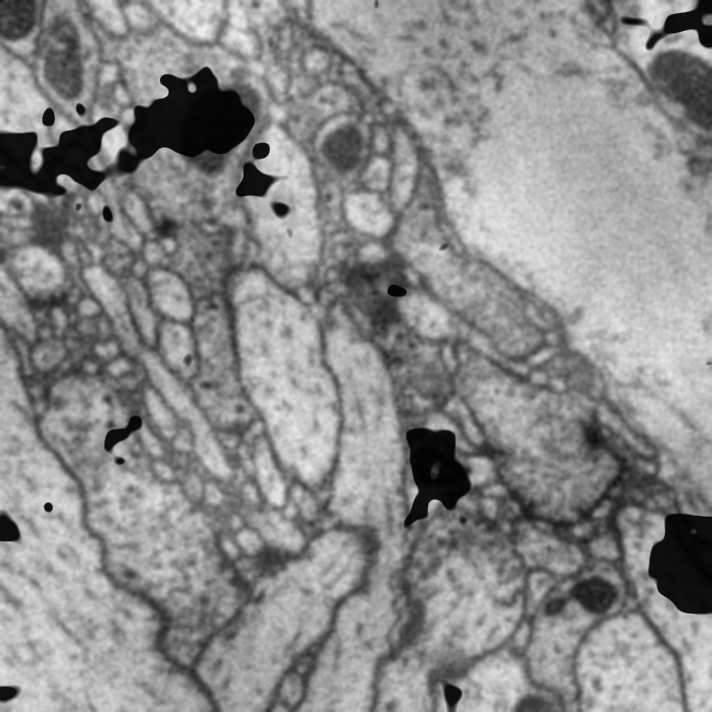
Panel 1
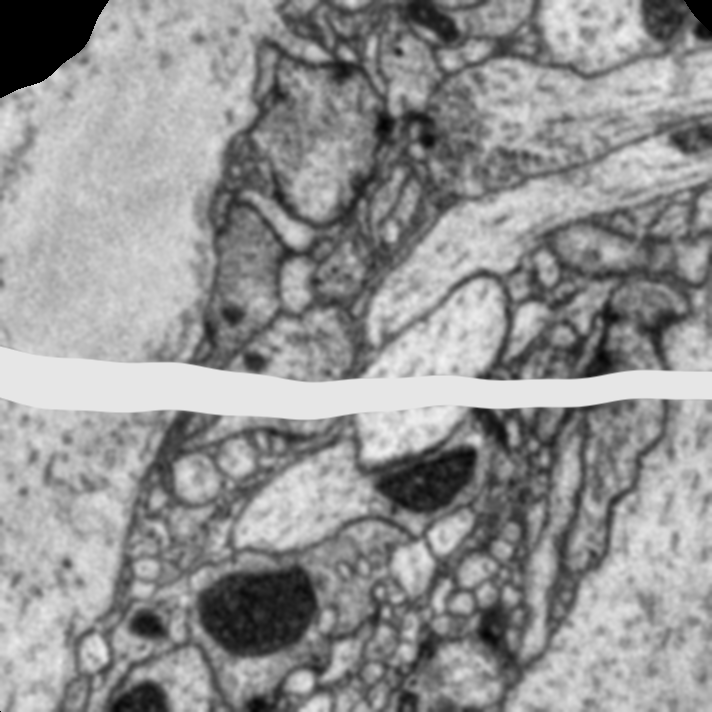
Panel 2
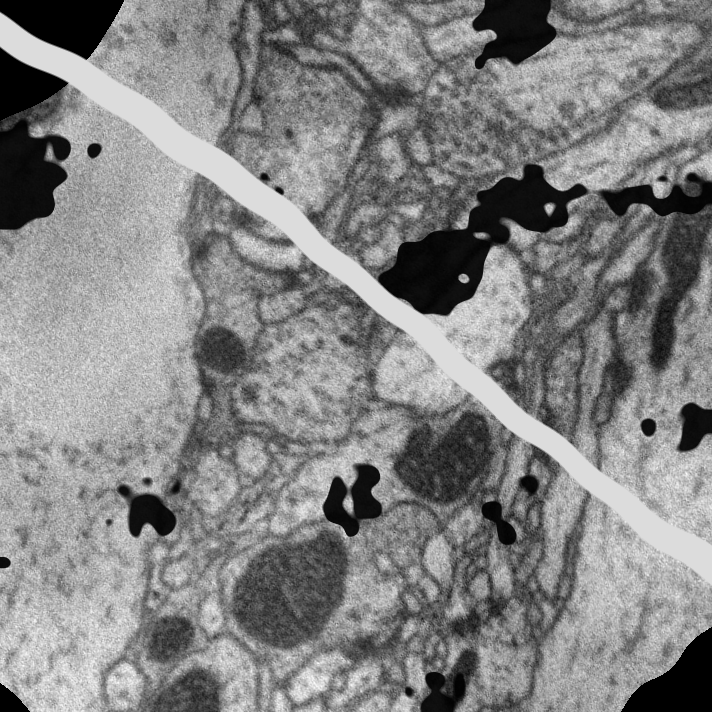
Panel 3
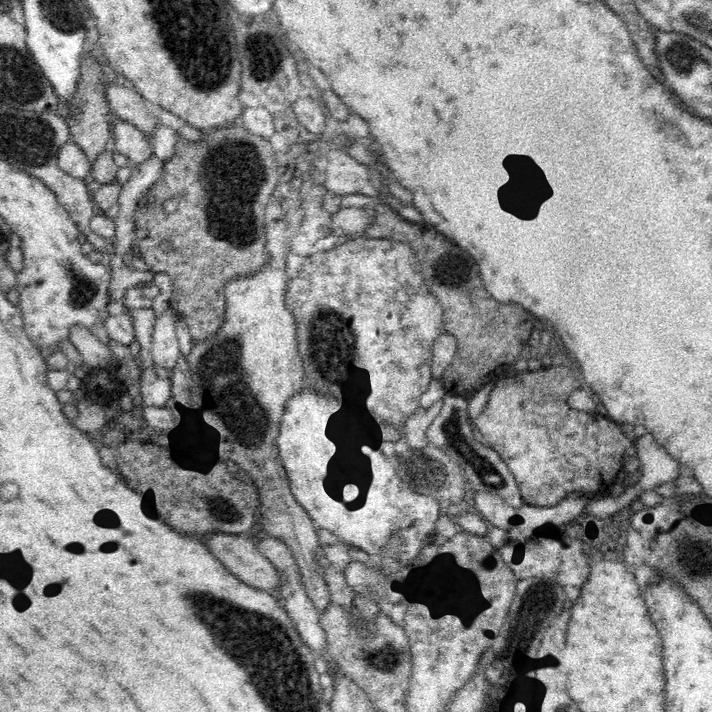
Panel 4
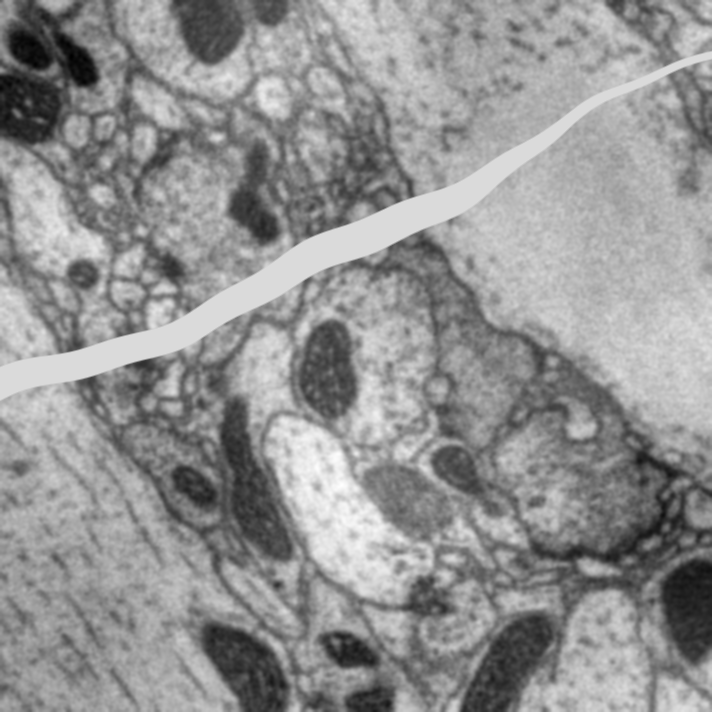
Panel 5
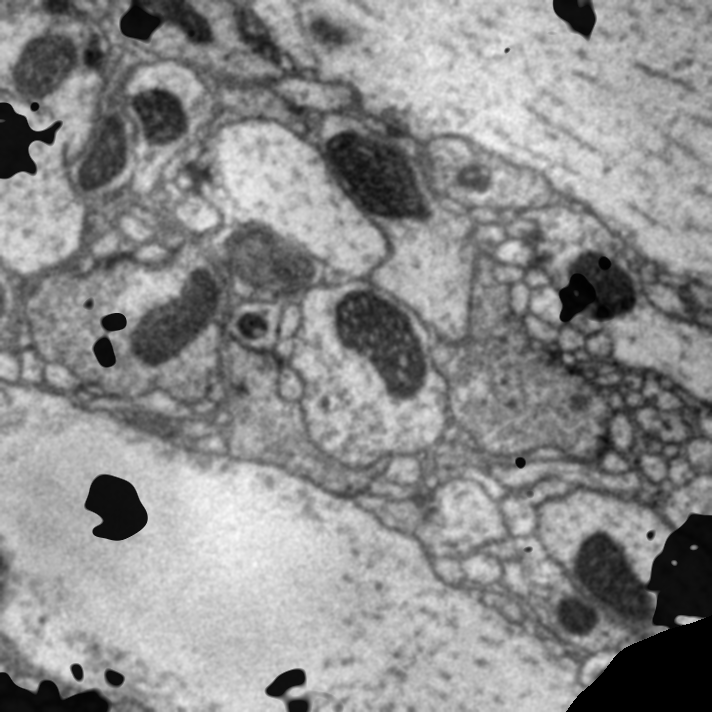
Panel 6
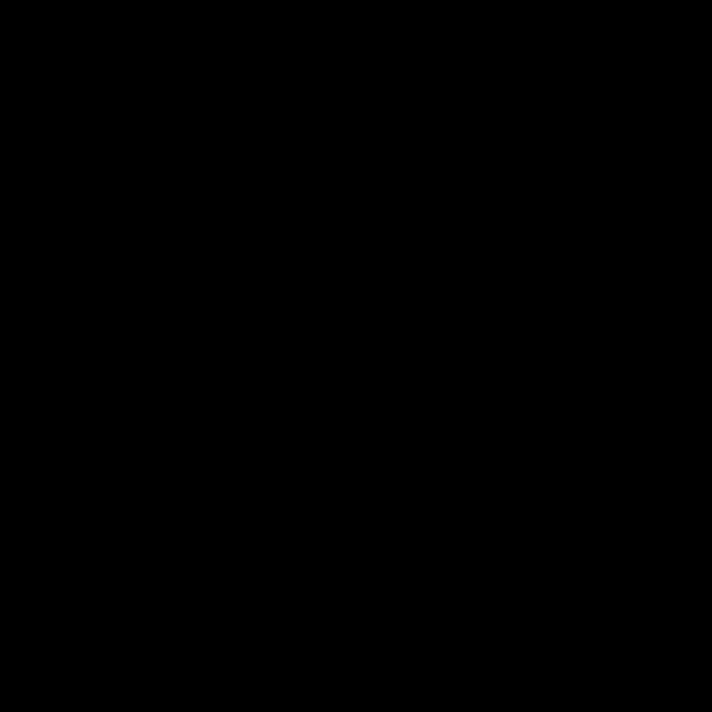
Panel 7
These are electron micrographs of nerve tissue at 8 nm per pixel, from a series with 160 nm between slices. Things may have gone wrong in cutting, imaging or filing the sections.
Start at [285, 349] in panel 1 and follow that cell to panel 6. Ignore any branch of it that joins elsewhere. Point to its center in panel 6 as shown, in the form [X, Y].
[252, 169]

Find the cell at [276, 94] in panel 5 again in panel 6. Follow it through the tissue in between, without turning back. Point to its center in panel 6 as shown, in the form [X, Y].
[520, 520]

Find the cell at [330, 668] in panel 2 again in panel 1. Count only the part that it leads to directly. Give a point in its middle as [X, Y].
[136, 206]

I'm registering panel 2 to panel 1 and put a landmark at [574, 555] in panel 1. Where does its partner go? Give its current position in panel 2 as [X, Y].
[390, 54]

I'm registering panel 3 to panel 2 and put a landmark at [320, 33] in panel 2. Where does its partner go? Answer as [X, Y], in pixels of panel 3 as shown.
[292, 27]

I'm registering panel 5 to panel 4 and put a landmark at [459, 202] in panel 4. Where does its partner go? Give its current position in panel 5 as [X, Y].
[468, 220]

